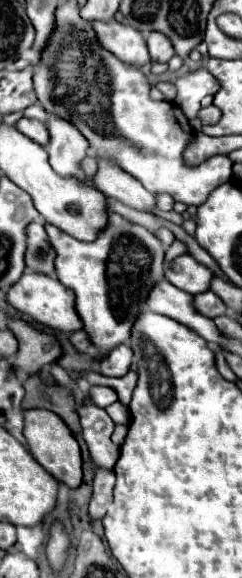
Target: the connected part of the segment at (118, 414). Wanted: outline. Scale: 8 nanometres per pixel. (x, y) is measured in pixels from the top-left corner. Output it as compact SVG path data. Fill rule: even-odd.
M113 402L111 406L105 408L105 412L111 416L115 424L129 424L129 408L123 406L121 402Z

